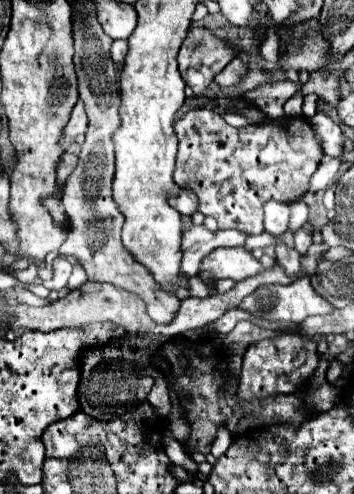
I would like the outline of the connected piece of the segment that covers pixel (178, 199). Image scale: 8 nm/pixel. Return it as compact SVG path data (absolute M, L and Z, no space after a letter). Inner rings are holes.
M181 190L179 196L169 198L169 204L173 204L173 208L177 208L177 212L181 212L183 216L191 216L193 212L197 212L197 196L189 190Z

